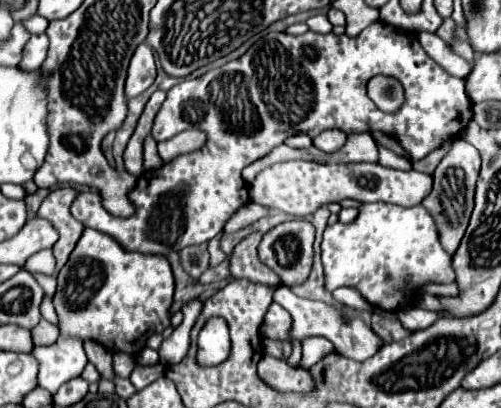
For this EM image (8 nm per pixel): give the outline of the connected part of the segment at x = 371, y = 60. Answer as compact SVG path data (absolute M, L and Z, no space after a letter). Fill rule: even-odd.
M382 21L372 23L358 37L334 33L320 35L314 31L298 37L288 33L268 33L266 37L256 41L240 59L228 61L218 69L210 69L196 79L182 81L166 93L166 101L162 103L162 109L158 111L152 127L152 137L170 139L180 131L196 127L208 135L208 141L202 149L180 155L168 161L162 169L146 171L138 177L138 183L130 193L130 201L136 205L136 215L132 215L130 219L110 215L108 211L104 211L100 195L96 191L80 193L70 211L80 223L96 231L104 231L106 235L122 243L122 247L128 251L168 255L188 245L200 245L222 233L228 217L232 217L236 209L250 201L248 185L242 181L240 171L256 159L268 155L288 137L296 133L318 135L324 129L342 129L344 133L382 131L392 134L398 140L413 163L424 159L433 150L440 149L446 141L458 137L470 123L472 103L464 91L464 83L466 81L452 77L426 55L416 33L400 31L392 25L384 25ZM376 75L394 77L404 88L405 102L394 114L380 111L366 95L366 83Z

